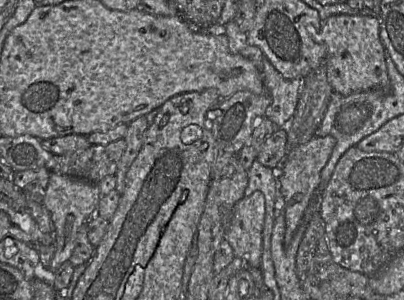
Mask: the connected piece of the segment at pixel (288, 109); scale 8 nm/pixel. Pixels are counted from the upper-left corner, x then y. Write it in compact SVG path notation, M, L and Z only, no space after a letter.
M266 57L262 62L261 75L264 86L272 97L272 103L267 108L265 117L277 128L283 128L286 131L285 126L296 113L304 78L294 80L284 78Z

